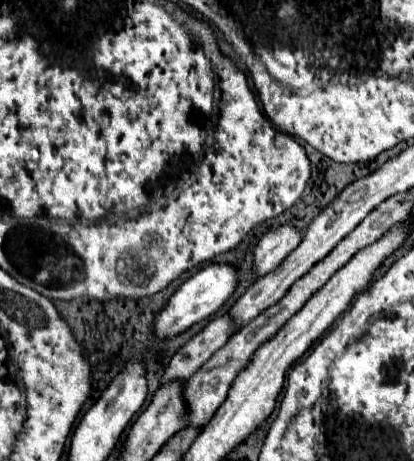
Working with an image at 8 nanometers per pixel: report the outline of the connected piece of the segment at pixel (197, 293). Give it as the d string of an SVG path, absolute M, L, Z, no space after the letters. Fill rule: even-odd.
M209 264L209 266L201 268L197 274L193 274L189 280L185 280L181 284L181 288L171 296L167 308L157 314L157 318L153 322L157 338L175 336L175 334L183 332L185 328L197 324L199 320L205 320L211 314L215 314L233 296L237 282L239 282L237 266L233 266L233 264Z

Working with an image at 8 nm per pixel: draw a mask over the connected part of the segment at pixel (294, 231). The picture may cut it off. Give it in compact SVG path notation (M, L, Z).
M283 224L283 226L267 232L255 248L257 274L265 276L271 270L275 270L281 264L281 260L299 246L301 240L303 240L303 232L289 224Z

